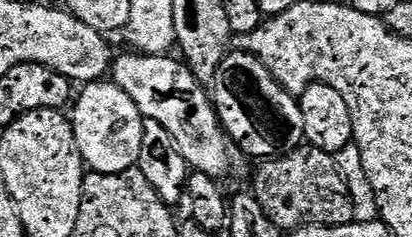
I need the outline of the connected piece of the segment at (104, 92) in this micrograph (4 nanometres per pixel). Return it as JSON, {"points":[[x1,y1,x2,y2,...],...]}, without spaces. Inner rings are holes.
{"points":[[99,80,81,87,82,95,77,95,73,103,72,121,74,123,74,135,78,150,82,153,82,161,93,173,96,174,123,174,126,170,137,167,140,156,140,140,142,139,142,113,136,108,136,104,120,87,110,80]]}

